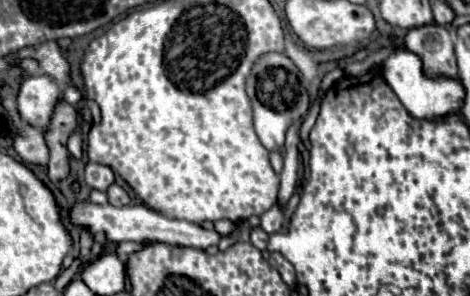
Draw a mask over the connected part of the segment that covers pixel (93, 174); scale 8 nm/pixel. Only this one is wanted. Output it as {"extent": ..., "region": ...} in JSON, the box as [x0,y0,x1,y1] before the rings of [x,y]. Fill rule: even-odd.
{"extent":[84,162,114,192],"region":[[[94,162],[86,164],[84,176],[86,176],[86,184],[90,188],[96,188],[96,190],[102,190],[102,192],[114,182],[114,172],[108,166],[94,164]]]}

